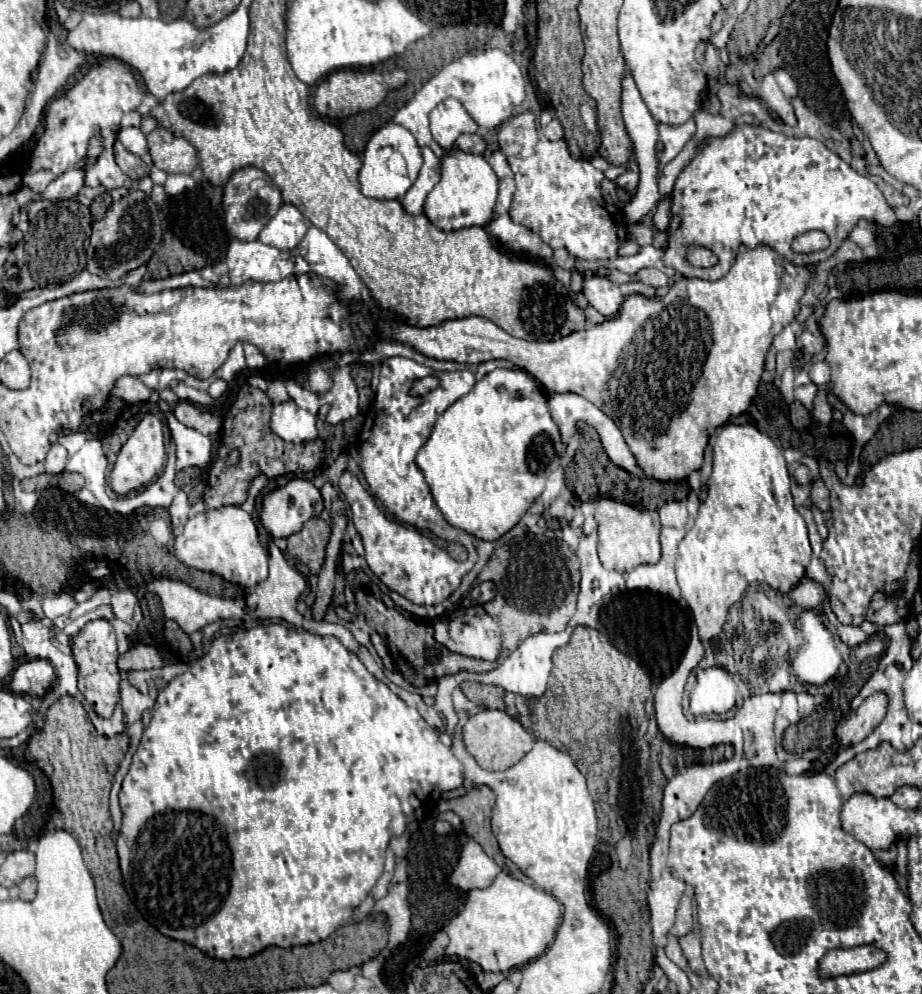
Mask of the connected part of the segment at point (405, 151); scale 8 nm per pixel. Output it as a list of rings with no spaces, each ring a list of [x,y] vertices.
[[[391,120],[372,134],[372,138],[364,148],[362,168],[358,174],[360,190],[368,198],[400,200],[418,178],[420,168],[422,168],[422,156],[420,156],[420,146],[416,138],[406,128],[394,124]]]

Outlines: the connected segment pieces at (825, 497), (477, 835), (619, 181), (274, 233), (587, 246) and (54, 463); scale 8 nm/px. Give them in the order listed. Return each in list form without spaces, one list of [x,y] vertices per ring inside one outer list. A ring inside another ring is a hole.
[[[814,480],[812,482],[812,494],[810,494],[810,498],[812,498],[812,502],[814,502],[814,506],[818,510],[822,510],[822,512],[830,510],[830,492],[824,486],[822,480]]]
[[[474,786],[464,796],[446,800],[444,810],[452,810],[462,818],[464,832],[472,836],[488,856],[492,856],[502,868],[506,866],[506,858],[498,848],[498,842],[490,830],[490,814],[494,806],[494,792],[488,786]]]
[[[626,170],[624,174],[620,174],[620,176],[614,180],[614,184],[620,186],[620,188],[624,188],[624,190],[628,190],[630,194],[634,194],[636,188],[638,188],[638,172]]]
[[[282,204],[278,214],[262,228],[258,240],[280,250],[294,248],[306,234],[308,224],[300,210],[292,204]]]
[[[522,112],[522,114],[506,120],[498,132],[498,144],[514,172],[514,178],[516,178],[516,190],[514,190],[514,198],[510,204],[512,222],[530,228],[554,250],[564,246],[576,258],[612,260],[618,256],[616,250],[624,244],[624,240],[628,236],[628,224],[618,208],[608,206],[604,202],[602,190],[600,190],[600,182],[604,180],[604,174],[600,170],[596,170],[588,160],[574,158],[564,140],[558,140],[558,142],[542,140],[538,136],[536,118],[532,112]]]
[[[58,442],[52,444],[46,460],[44,460],[44,466],[46,466],[46,472],[48,474],[60,474],[64,468],[66,468],[66,460],[68,460],[68,452],[64,446],[60,446]]]

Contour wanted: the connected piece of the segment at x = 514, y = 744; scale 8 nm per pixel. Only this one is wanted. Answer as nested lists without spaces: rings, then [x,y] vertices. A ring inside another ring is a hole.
[[[482,708],[478,714],[468,718],[468,722],[462,728],[462,740],[466,744],[466,750],[474,756],[474,760],[484,770],[504,770],[504,768],[510,768],[524,754],[528,754],[532,744],[536,742],[536,738],[532,734],[528,734],[516,718],[508,716],[502,710],[488,710],[488,708]]]

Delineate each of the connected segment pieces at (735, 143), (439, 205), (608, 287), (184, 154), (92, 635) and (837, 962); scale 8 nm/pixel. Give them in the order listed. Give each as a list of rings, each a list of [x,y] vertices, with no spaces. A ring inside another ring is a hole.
[[[742,124],[742,126],[736,126],[724,138],[706,138],[704,146],[702,144],[698,146],[696,156],[676,178],[674,192],[672,192],[672,220],[668,226],[670,240],[664,248],[662,262],[666,266],[672,266],[678,274],[686,278],[720,280],[722,276],[728,274],[738,254],[740,244],[746,244],[748,248],[756,248],[758,244],[764,244],[776,250],[780,256],[784,256],[784,260],[790,264],[796,264],[796,266],[818,264],[830,258],[838,250],[842,240],[848,238],[856,222],[862,218],[874,220],[882,226],[894,224],[894,210],[888,206],[882,192],[870,178],[854,172],[838,154],[830,152],[816,138],[792,138],[792,136],[784,136],[780,132],[762,128],[762,126]],[[808,230],[826,232],[826,236],[830,238],[830,246],[826,250],[810,252],[810,254],[790,252],[792,238]],[[688,244],[698,244],[698,246],[712,250],[718,256],[718,264],[712,268],[690,266],[686,262]]]
[[[454,148],[440,158],[440,182],[428,194],[424,202],[424,214],[436,228],[444,232],[468,226],[486,226],[494,218],[492,208],[496,196],[498,196],[498,180],[486,158]]]
[[[592,278],[592,280],[584,280],[584,296],[586,300],[606,318],[612,318],[618,314],[622,302],[624,302],[624,294],[620,292],[618,284],[610,282],[608,278]]]
[[[162,126],[148,134],[148,146],[154,166],[168,174],[190,174],[198,164],[196,148],[184,138],[174,138],[174,134]]]
[[[104,618],[88,622],[74,638],[72,638],[72,656],[78,668],[78,688],[84,694],[86,702],[94,708],[100,718],[110,718],[116,704],[120,702],[120,674],[118,674],[118,646],[116,632],[112,624]]]
[[[856,946],[846,950],[828,950],[824,958],[818,964],[818,972],[822,978],[832,976],[844,976],[844,974],[856,974],[866,972],[876,966],[880,966],[886,960],[886,954],[872,946]]]

